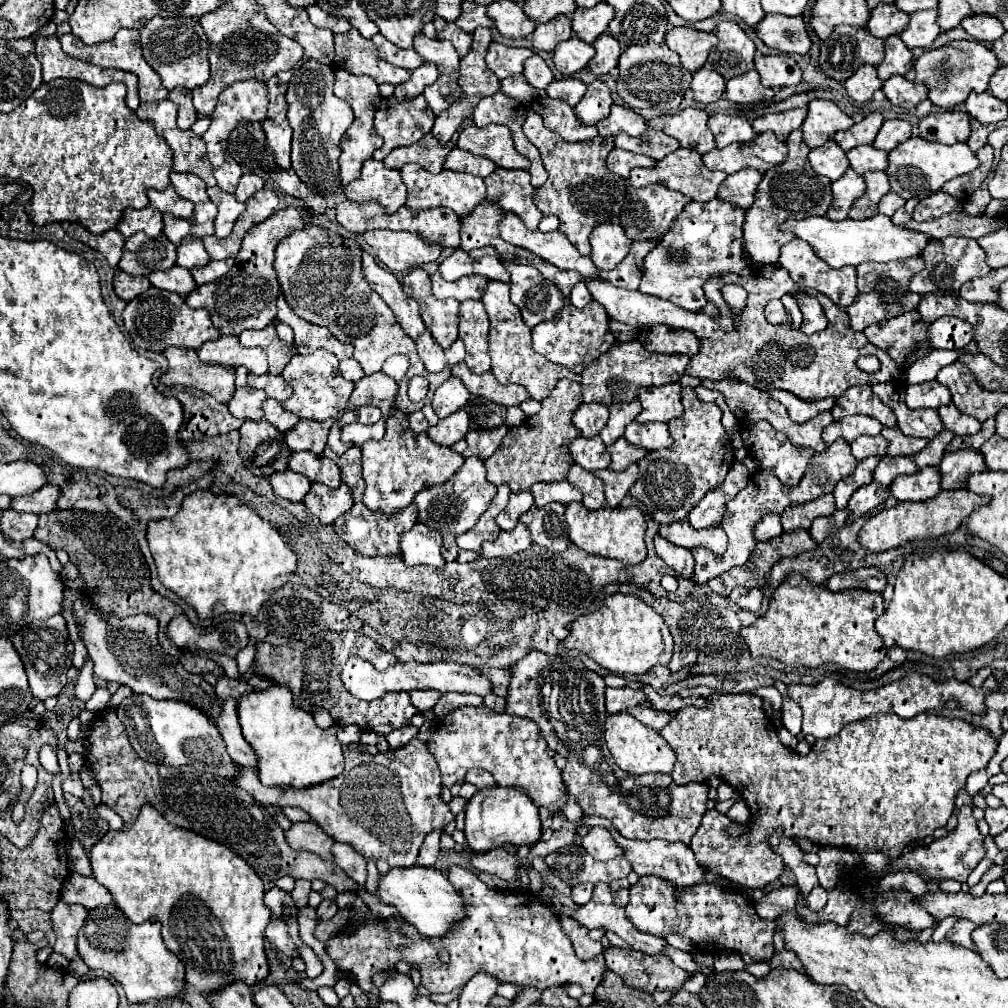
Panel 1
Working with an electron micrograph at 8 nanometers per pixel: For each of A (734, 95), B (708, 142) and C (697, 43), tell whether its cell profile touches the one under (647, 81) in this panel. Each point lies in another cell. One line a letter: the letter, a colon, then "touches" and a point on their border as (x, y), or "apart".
A: apart
B: touches (669, 113)
C: touches (678, 57)

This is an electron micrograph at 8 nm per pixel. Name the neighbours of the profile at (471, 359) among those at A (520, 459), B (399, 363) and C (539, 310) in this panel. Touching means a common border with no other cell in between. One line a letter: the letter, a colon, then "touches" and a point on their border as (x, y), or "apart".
A: apart
B: apart
C: apart

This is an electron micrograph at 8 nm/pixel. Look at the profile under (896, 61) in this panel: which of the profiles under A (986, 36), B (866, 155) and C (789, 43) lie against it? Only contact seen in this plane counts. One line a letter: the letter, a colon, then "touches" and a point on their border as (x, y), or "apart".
A: apart
B: apart
C: apart

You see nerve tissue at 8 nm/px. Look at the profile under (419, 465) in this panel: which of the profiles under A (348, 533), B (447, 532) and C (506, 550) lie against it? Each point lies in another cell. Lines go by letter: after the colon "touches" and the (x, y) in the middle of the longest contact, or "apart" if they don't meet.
A: touches (381, 511)
B: touches (440, 482)
C: apart

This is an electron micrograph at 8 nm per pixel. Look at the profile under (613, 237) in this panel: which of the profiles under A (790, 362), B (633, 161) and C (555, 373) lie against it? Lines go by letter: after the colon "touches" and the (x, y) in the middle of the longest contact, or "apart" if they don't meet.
A: touches (592, 262)
B: apart
C: apart

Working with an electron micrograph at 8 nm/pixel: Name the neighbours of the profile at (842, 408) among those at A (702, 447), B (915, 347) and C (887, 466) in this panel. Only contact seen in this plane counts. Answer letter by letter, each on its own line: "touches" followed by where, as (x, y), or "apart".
A: apart
B: apart
C: apart

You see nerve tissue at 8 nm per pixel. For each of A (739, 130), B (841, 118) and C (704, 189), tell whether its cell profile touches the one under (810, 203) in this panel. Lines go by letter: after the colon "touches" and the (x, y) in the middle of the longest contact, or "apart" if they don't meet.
A: apart
B: touches (803, 139)
C: apart

